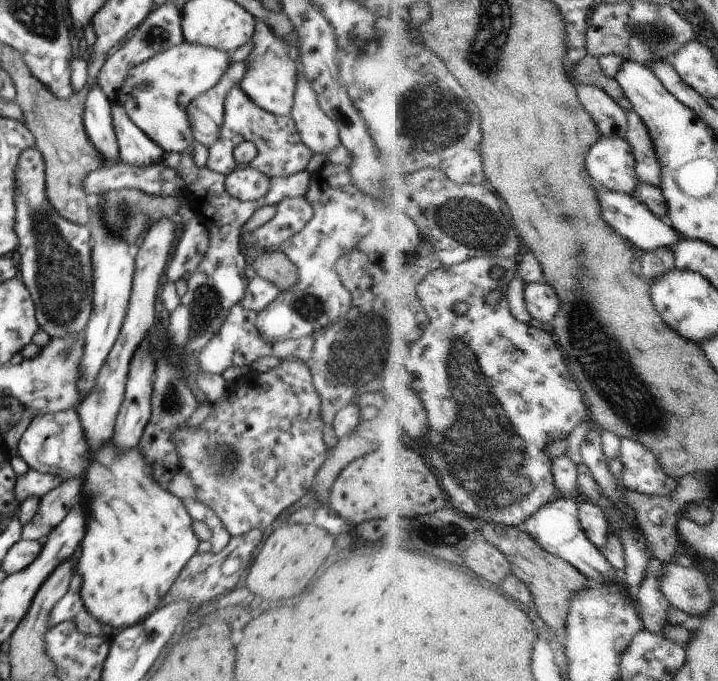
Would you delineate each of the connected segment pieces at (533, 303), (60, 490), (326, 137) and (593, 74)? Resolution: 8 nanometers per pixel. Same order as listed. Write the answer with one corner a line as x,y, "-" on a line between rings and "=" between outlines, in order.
549,282
527,283
525,287
525,302
527,310
533,318
537,318
546,325
556,322
556,314
560,312
562,302
558,300
556,290
=
82,474
57,485
52,492
39,500
37,513
22,527
21,538
42,542
68,516
72,502
82,492
=
298,72
298,76
291,110
292,120
302,142
313,153
330,154
341,145
338,126
320,110
316,92
310,88
310,82
304,78
304,74
=
588,54
582,62
578,62
578,66
572,68
572,74
580,83
608,89
623,107
630,112
636,112
622,85
605,73
603,58

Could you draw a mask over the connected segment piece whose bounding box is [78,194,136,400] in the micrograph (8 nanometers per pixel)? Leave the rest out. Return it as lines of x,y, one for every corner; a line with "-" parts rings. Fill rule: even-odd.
102,194
97,196
96,209
92,213
92,312
90,320
84,330
84,350
82,358
78,362
78,390
82,394
82,400
87,398
95,386
96,378
102,365
106,362
106,357
110,354
112,346
120,334
120,328
124,324
126,312
128,312
128,302
132,298
132,286
134,286
134,270
136,270
136,260
134,248
126,244
126,240
114,236
108,232
108,228
102,222
100,214
100,204
102,204

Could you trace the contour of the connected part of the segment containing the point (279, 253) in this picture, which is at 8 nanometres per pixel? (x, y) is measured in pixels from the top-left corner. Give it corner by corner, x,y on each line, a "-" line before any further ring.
282,250
266,251
252,262
258,277
272,282
282,292
298,282
298,266

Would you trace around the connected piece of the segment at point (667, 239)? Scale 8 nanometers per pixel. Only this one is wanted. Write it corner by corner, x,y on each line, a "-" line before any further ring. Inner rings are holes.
602,187
600,190
606,222
614,227
614,230
618,230
618,234
628,238
631,244
635,243
639,249
643,249
645,252
666,250
666,248
675,249
685,239
669,220
664,220
654,214
646,203
640,202
635,196
622,194
622,192
612,192
612,190

